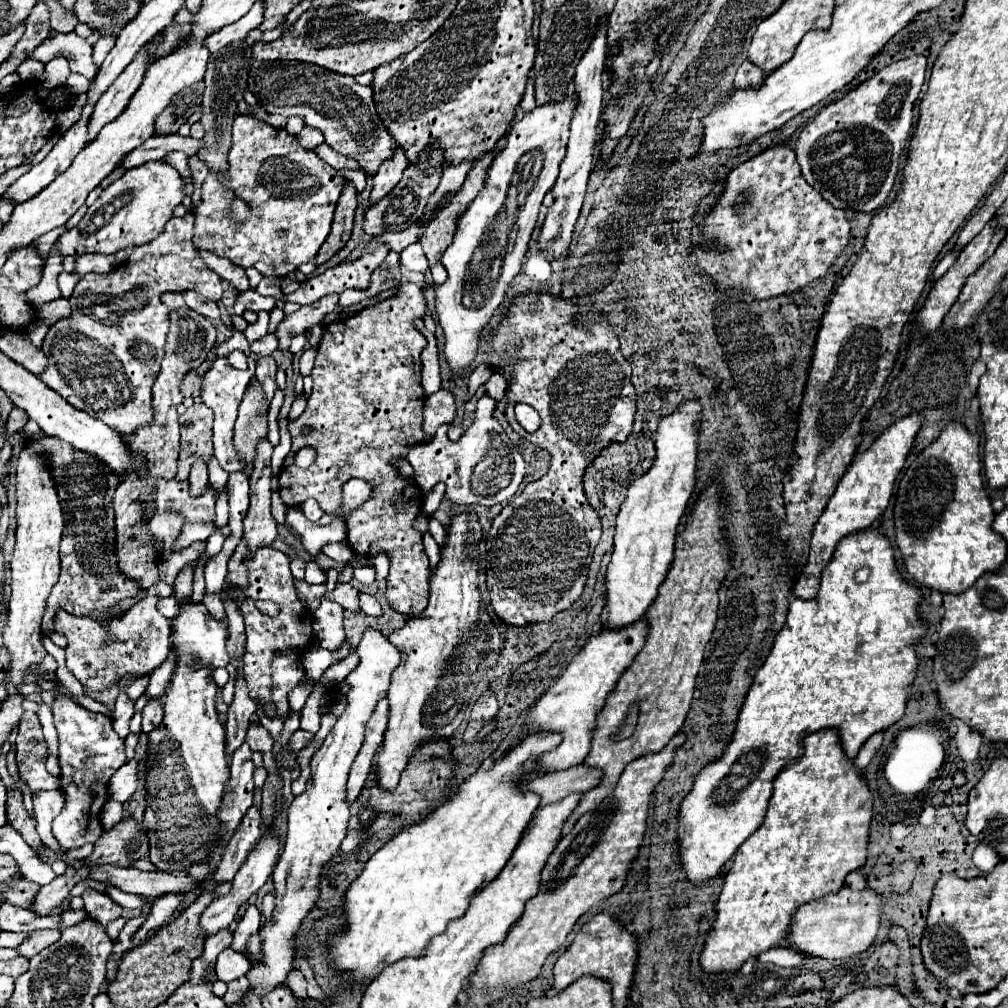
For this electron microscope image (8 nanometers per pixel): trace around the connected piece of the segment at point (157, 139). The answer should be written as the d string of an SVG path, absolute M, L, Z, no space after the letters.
M178 133L154 135L148 141L144 141L140 147L136 147L136 151L130 151L128 155L124 155L124 163L120 163L120 167L132 169L132 167L138 167L138 165L142 165L146 161L162 159L172 149L183 151L190 157L196 154L200 147L202 147L201 140L192 141L190 137L182 137Z

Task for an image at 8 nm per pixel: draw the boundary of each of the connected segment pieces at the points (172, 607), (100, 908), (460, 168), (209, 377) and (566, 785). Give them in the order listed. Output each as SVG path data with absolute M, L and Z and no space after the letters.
M170 595L170 597L164 597L164 599L160 599L160 603L158 603L156 607L160 609L160 613L162 613L164 617L172 619L172 617L176 615L176 611L178 611L178 607L176 607L176 605L178 605L178 603L176 603L174 595Z
M86 889L82 893L82 899L84 899L84 909L86 913L96 919L98 923L106 925L108 921L112 919L118 919L122 915L122 907L118 903L114 903L108 895L100 893L100 891L94 891L94 889Z
M458 163L458 165L452 165L452 167L444 167L442 181L436 187L436 191L432 193L432 197L428 201L428 207L424 209L424 215L418 219L420 227L428 227L428 223L432 219L436 219L444 199L452 199L452 195L462 187L470 169L472 169L472 163Z
M226 357L218 358L213 364L214 367L210 367L201 377L201 397L210 409L216 411L214 413L214 455L220 461L222 469L228 471L228 473L232 473L232 471L241 471L244 468L244 461L240 461L238 455L236 455L236 451L232 449L232 427L234 427L236 415L238 415L238 405L240 405L242 393L244 393L244 389L248 385L248 379L250 379L252 373L230 367Z
M584 763L564 769L564 771L554 771L546 773L540 777L530 779L528 783L522 785L524 791L532 791L540 797L540 807L546 807L550 803L556 803L572 793L584 793L592 787L598 785L600 771L594 767L586 767Z

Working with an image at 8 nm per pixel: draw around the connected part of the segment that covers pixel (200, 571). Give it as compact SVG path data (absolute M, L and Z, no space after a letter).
M198 561L193 579L193 593L191 596L192 601L202 601L205 591L205 580L204 580L204 566L206 561Z

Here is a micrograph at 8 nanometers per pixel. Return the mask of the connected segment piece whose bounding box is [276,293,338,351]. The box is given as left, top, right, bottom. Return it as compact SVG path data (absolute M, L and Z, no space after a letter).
M330 293L310 305L302 305L298 311L286 315L278 329L276 329L276 337L280 341L280 349L288 351L290 339L298 333L306 333L312 325L320 325L324 323L324 317L332 311L338 309L338 293Z

